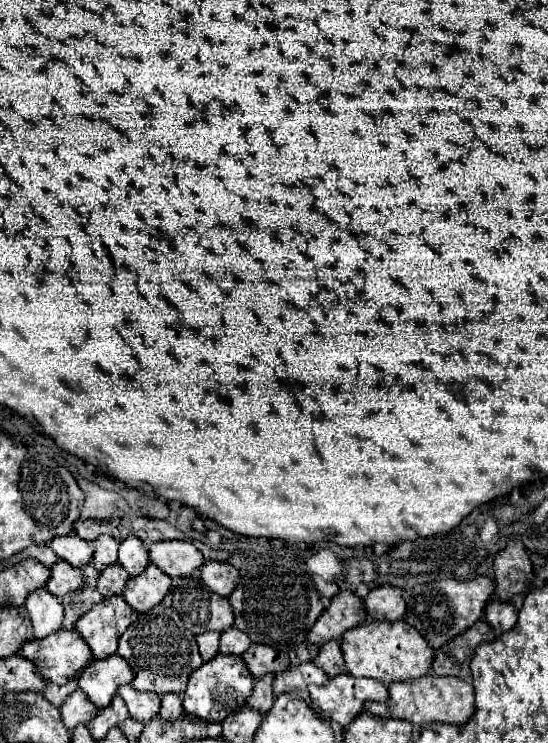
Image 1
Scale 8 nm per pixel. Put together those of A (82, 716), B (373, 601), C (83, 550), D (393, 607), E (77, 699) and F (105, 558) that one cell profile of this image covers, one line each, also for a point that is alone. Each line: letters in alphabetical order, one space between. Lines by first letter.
A E
B D
C
F

